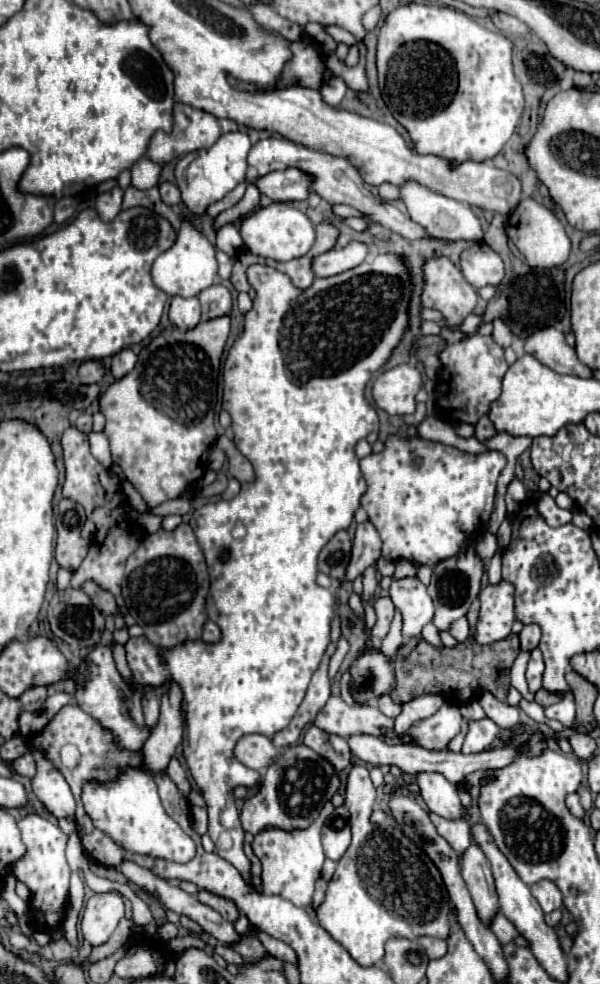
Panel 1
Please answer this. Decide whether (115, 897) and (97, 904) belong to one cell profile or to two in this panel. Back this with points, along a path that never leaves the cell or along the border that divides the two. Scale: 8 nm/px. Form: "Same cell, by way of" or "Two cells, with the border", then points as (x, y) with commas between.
Same cell, by way of (106, 898)

